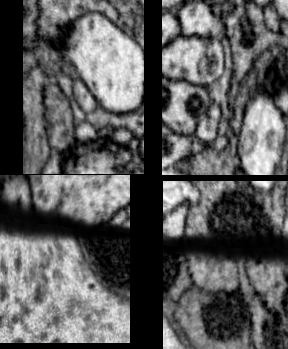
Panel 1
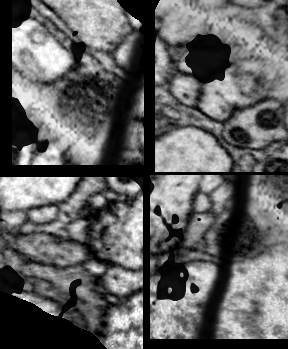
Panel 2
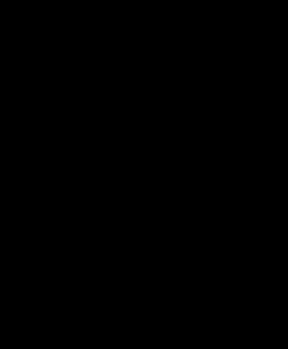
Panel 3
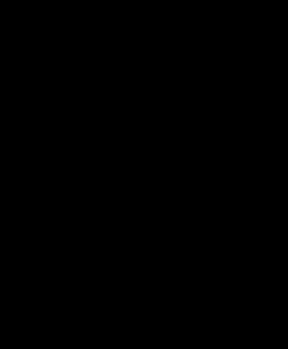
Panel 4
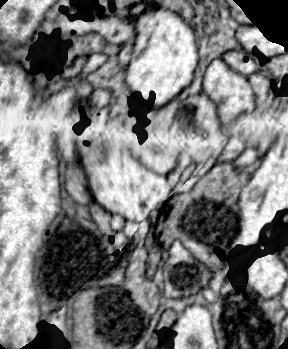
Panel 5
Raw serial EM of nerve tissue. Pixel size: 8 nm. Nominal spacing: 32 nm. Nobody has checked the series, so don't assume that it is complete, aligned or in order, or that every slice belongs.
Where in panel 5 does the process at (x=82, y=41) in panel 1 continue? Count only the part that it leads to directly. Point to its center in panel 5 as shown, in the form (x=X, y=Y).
(x=165, y=56)

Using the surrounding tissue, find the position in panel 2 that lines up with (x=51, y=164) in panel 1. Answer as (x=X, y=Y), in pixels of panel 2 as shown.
(x=92, y=272)

